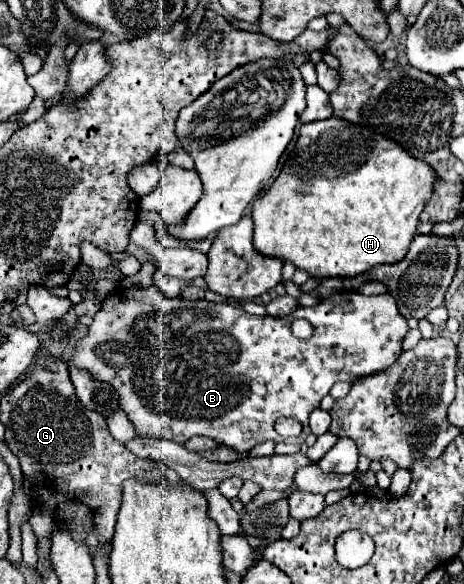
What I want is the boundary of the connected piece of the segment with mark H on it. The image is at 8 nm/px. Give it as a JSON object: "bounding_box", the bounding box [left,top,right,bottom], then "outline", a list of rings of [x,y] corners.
{"bounding_box":[253,117,437,279],"outline":[[[329,117],[323,121],[315,121],[315,123],[307,123],[301,125],[299,129],[299,139],[297,145],[293,149],[293,153],[289,155],[289,159],[285,161],[279,177],[275,179],[275,183],[269,187],[269,191],[265,195],[261,195],[255,203],[253,203],[253,223],[255,223],[255,237],[253,237],[253,245],[259,253],[271,255],[271,257],[281,257],[285,261],[293,261],[299,269],[305,269],[311,277],[315,279],[325,279],[325,277],[355,277],[375,265],[383,265],[383,263],[395,263],[401,261],[417,233],[417,225],[419,225],[419,215],[423,211],[423,207],[427,205],[427,201],[431,199],[433,187],[435,187],[435,179],[437,173],[431,169],[431,165],[427,165],[421,159],[415,159],[413,155],[409,155],[407,151],[403,151],[403,147],[381,135],[381,133],[373,133],[367,127],[361,125],[353,125],[345,119],[339,117]]]}

